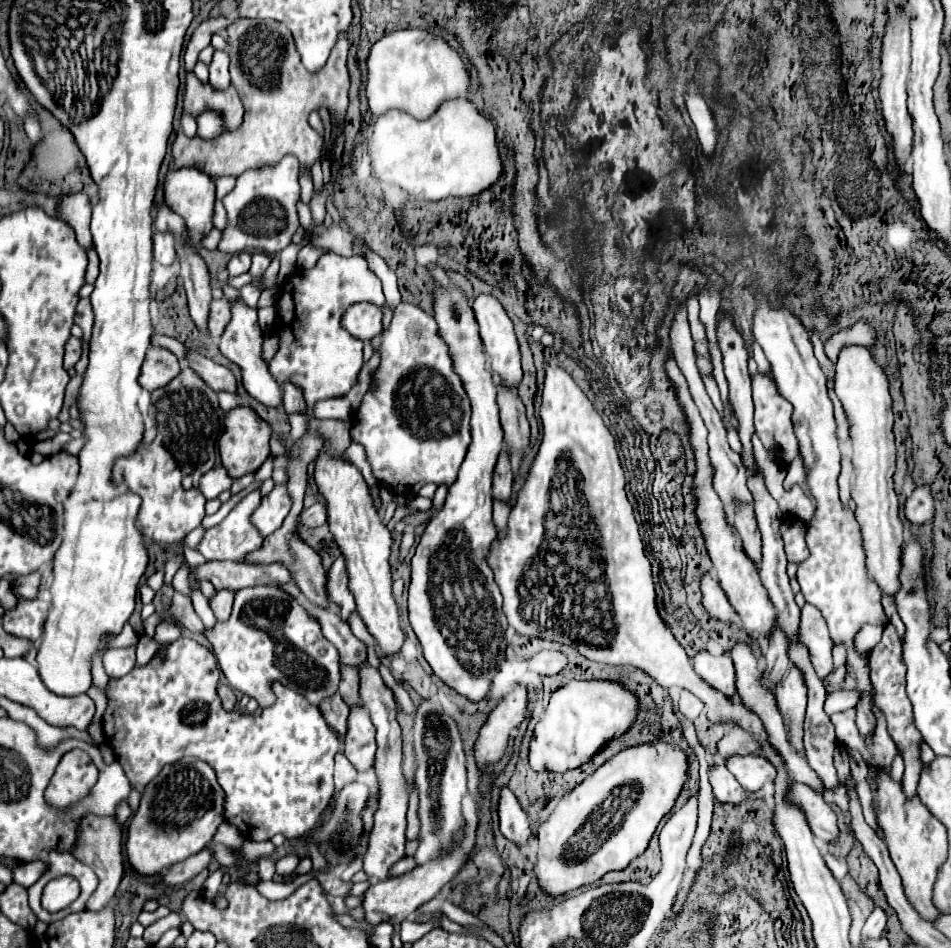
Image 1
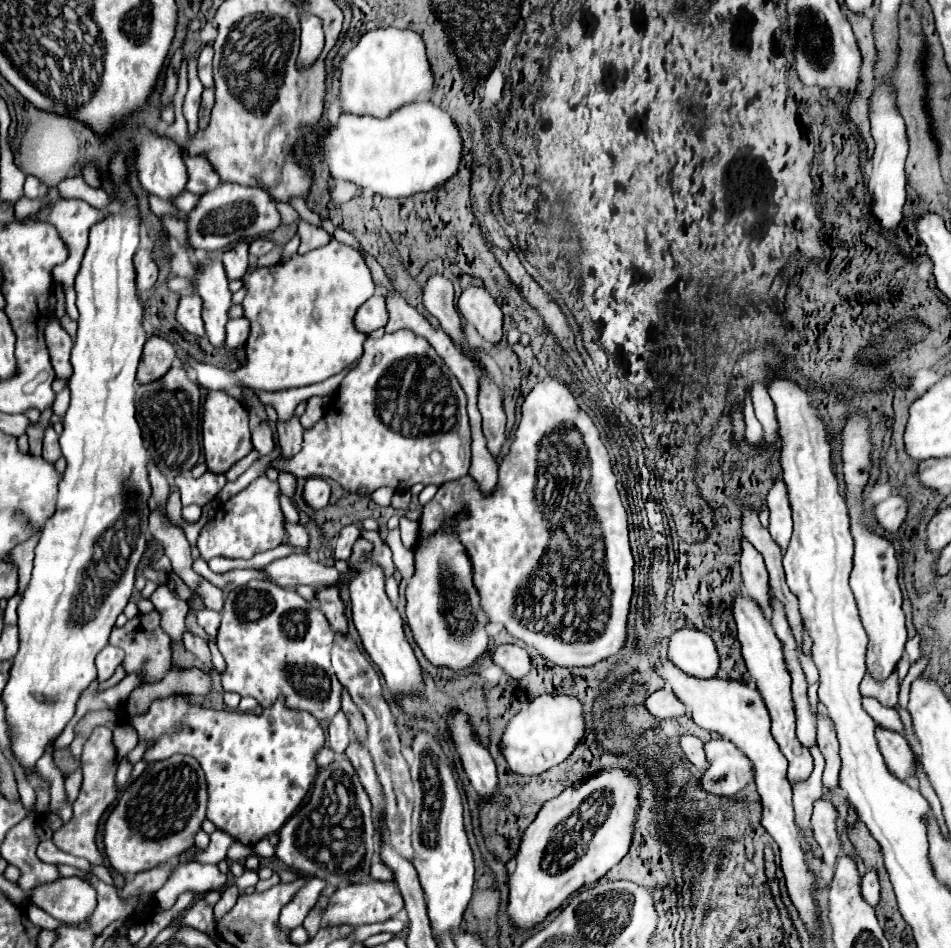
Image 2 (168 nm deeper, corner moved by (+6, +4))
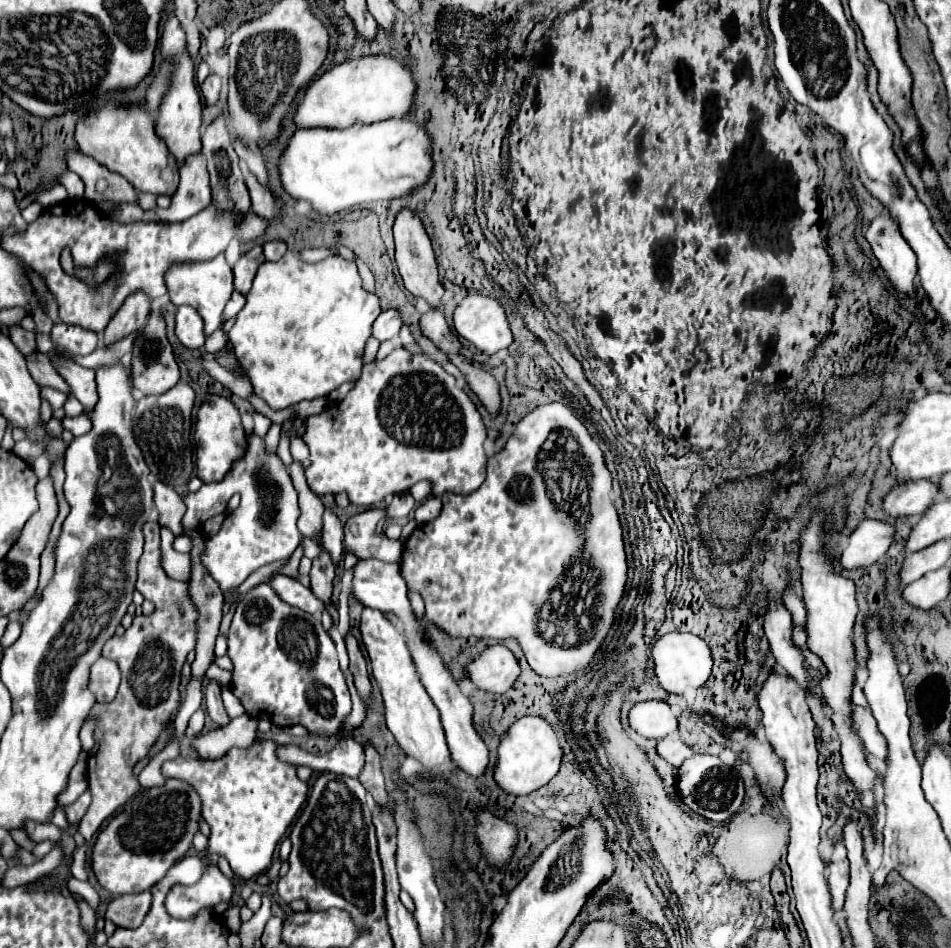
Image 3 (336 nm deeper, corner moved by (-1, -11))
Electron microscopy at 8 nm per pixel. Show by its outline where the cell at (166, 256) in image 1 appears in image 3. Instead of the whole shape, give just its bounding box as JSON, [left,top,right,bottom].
[105,291,151,345]

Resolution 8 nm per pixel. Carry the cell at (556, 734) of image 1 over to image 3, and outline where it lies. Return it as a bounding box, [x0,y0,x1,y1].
[495,717,563,795]

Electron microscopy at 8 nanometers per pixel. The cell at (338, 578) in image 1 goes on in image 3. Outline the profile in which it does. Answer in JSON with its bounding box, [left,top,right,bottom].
[345,509,403,563]

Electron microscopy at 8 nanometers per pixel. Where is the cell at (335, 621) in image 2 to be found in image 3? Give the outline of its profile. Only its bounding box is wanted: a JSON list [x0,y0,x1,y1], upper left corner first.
[345,633,371,699]

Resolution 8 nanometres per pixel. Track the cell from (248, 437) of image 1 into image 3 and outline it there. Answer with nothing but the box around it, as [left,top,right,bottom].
[195,395,247,483]

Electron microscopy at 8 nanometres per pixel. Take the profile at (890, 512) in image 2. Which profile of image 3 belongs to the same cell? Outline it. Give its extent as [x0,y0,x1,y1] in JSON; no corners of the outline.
[841,519,895,569]

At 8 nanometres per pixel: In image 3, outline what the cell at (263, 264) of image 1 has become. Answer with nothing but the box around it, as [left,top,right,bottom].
[263,241,287,261]

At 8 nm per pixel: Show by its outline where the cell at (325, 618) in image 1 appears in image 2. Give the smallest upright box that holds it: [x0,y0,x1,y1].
[332,636,414,862]

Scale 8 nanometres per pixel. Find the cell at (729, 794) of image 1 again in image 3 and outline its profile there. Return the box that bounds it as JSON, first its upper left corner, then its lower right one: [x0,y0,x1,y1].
[657,739,693,767]

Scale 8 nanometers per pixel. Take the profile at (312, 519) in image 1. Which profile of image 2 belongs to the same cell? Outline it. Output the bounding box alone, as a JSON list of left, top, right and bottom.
[304,478,330,508]

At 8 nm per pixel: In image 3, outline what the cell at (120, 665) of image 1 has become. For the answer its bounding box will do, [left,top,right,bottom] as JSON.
[91,657,121,703]

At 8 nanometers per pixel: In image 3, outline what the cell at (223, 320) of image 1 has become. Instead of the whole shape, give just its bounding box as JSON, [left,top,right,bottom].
[175,307,205,349]

